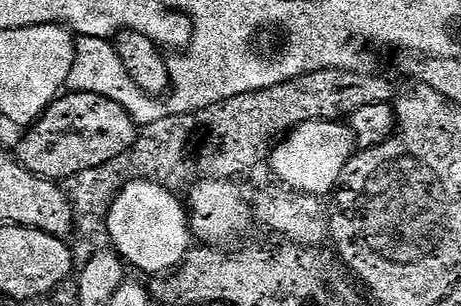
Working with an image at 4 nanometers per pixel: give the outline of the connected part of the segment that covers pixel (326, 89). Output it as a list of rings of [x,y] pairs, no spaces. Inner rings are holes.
[[[328,69],[327,71],[298,75],[294,80],[284,81],[283,84],[276,85],[275,88],[237,95],[228,101],[208,105],[208,109],[200,109],[196,113],[187,115],[171,113],[160,121],[156,121],[156,125],[141,128],[138,139],[124,153],[120,153],[120,157],[116,157],[104,165],[96,165],[96,169],[84,169],[84,173],[65,180],[64,190],[74,210],[74,222],[77,230],[79,232],[90,231],[93,227],[101,228],[105,224],[112,201],[122,190],[124,181],[147,179],[175,193],[185,192],[195,183],[200,183],[204,179],[234,181],[239,178],[237,175],[252,170],[257,163],[265,164],[280,137],[289,135],[300,125],[312,121],[321,123],[342,121],[352,113],[356,113],[356,109],[364,109],[364,105],[388,103],[395,98],[396,91],[390,88],[388,80],[381,79],[378,75],[366,74],[370,73],[365,73],[363,70]]]

